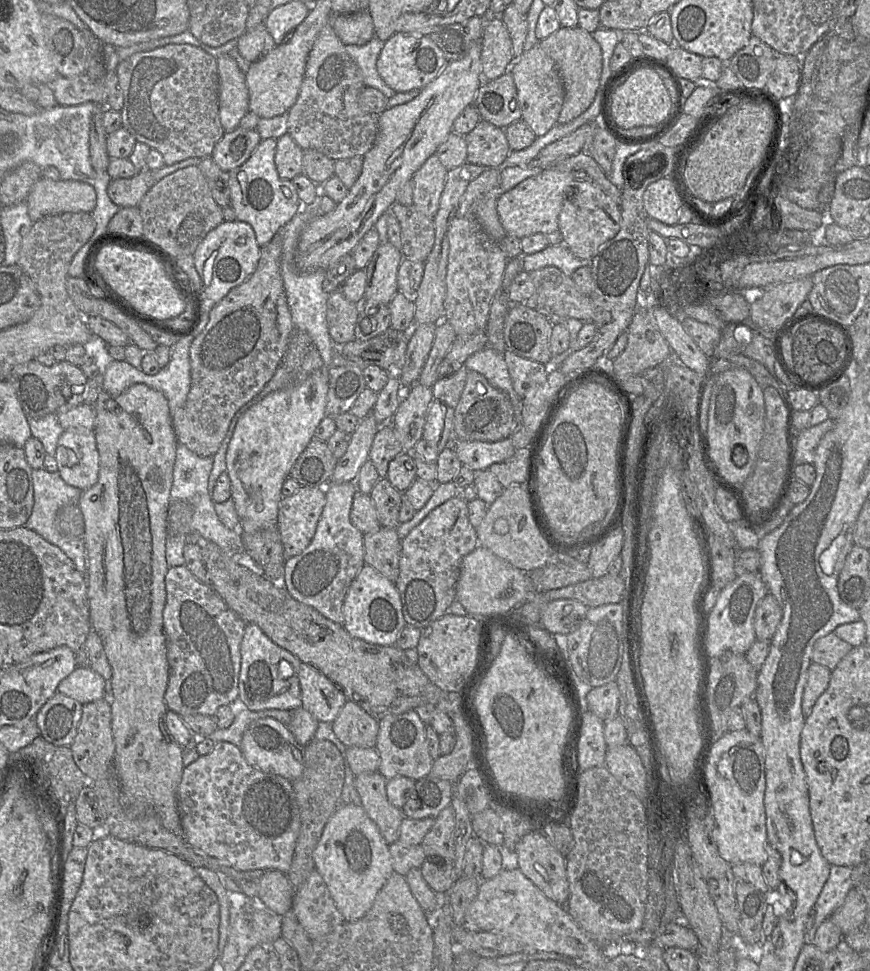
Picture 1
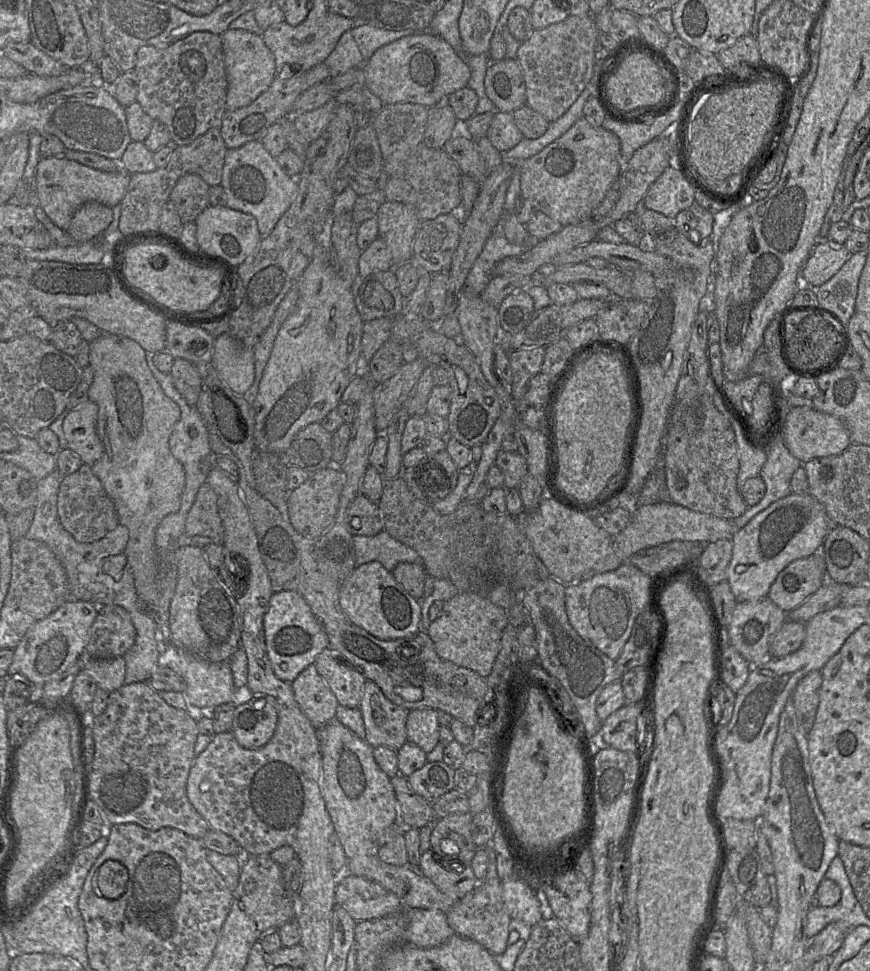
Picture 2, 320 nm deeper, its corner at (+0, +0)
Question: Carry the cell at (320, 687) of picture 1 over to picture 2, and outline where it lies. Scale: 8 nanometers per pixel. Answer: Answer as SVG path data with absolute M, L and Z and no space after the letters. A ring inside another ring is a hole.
M325 648L314 662L317 672L335 695L339 705L359 708L365 677L331 648Z

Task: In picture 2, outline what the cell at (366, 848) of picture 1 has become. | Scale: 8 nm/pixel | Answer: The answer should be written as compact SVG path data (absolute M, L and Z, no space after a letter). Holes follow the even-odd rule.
M334 720L319 734L322 754L321 794L348 859L377 854L377 841L386 827L400 822L398 802L390 778L373 757L373 747Z

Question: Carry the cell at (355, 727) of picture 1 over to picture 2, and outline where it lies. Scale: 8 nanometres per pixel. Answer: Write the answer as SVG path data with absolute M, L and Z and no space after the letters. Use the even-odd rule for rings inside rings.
M366 680L359 705L365 725L365 740L373 748L385 746L398 751L406 742L406 720L410 710L393 704L372 681Z

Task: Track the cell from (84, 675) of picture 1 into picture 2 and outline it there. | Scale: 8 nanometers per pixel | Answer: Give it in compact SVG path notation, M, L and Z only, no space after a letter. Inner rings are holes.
M123 656L110 659L85 659L82 669L94 679L97 686L108 693L124 683L126 664Z

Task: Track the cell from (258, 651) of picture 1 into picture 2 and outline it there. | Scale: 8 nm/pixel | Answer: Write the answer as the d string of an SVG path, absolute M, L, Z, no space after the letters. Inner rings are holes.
M295 591L275 592L263 620L268 658L277 678L293 682L329 645L328 636L305 599Z

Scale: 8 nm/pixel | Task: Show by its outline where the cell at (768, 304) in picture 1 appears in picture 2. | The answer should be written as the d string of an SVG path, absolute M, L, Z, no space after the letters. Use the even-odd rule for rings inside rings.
M819 240L801 270L801 282L818 288L833 277L851 255L844 245Z

